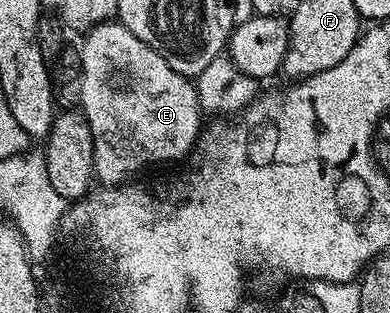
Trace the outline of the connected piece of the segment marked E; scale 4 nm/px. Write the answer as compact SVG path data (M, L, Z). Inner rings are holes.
M117 21L101 23L85 32L83 39L86 40L82 43L82 63L80 62L80 87L82 83L82 106L80 106L80 111L85 116L86 123L91 129L95 160L102 161L102 158L110 151L110 167L99 166L97 168L97 182L102 185L122 185L138 177L138 174L145 167L154 167L157 163L174 163L177 159L184 158L189 151L193 152L200 138L200 132L204 127L204 122L202 123L204 112L198 105L197 86L187 76L176 73L176 69L172 69L172 65L168 65L168 61L164 61L164 57L160 57L160 53L156 53L148 45L144 45L144 41L140 41L140 37L136 37L136 33L132 33L123 23Z

